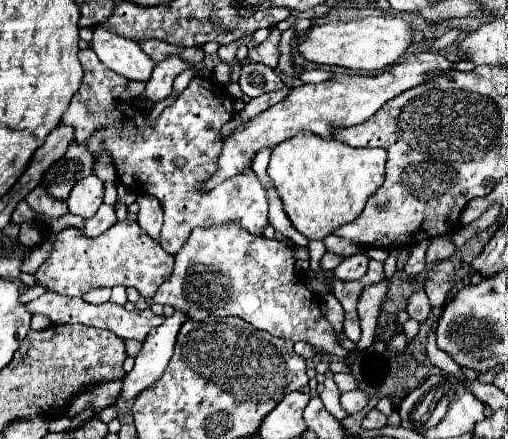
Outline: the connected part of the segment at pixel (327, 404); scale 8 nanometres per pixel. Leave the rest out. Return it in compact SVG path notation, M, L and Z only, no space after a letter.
M328 372L326 382L324 382L324 390L322 390L320 398L322 398L322 402L324 402L324 408L326 408L336 420L342 420L342 418L346 418L348 414L340 408L340 402L338 402L340 390L338 390L332 382L334 382L334 380L332 380L332 376L330 376L330 372Z

